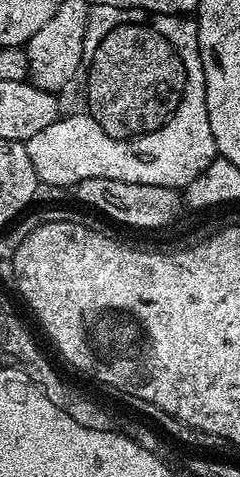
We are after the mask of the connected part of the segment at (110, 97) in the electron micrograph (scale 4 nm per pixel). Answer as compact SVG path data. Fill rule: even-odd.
M146 24L120 26L109 32L89 60L85 74L85 109L90 117L96 120L96 124L100 124L100 128L104 128L108 136L127 140L151 134L178 113L178 107L182 105L182 91L186 88L186 69L180 56L172 48L172 44L164 40L164 36L160 36Z

